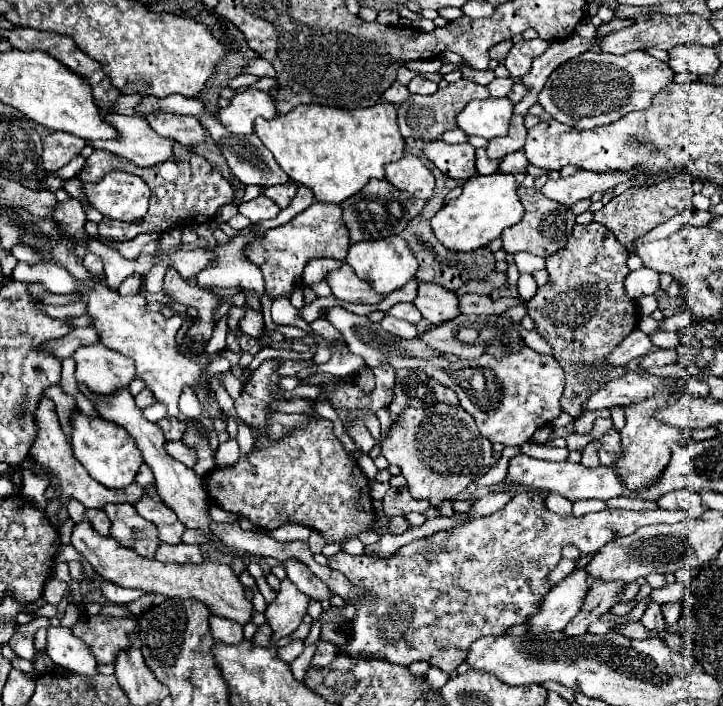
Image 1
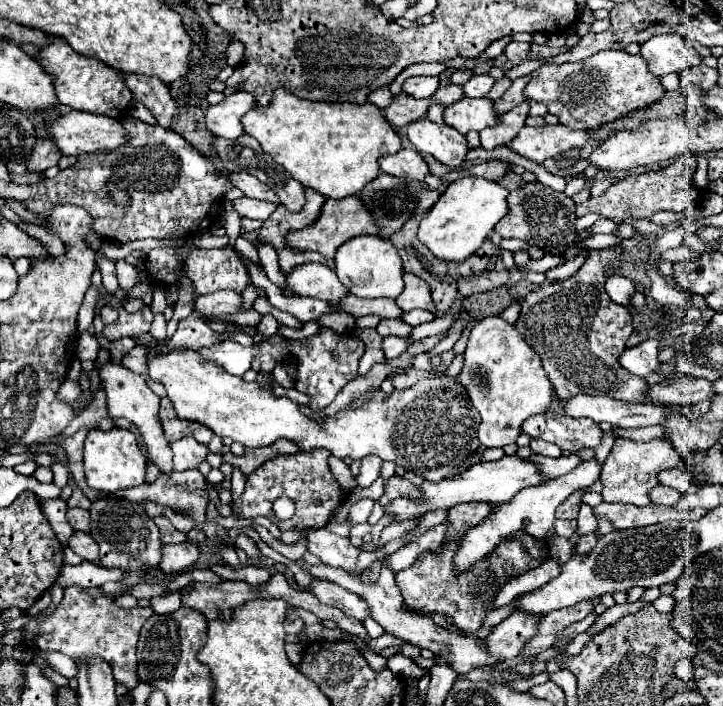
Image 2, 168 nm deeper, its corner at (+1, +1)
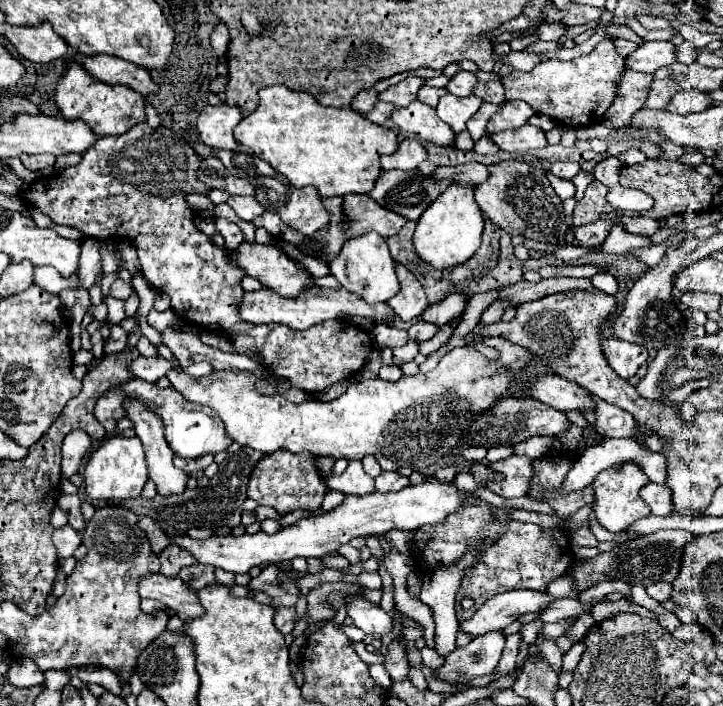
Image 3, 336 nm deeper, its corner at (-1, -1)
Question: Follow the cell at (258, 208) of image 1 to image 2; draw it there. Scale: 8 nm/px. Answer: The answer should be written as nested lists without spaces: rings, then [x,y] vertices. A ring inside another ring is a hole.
[[[239,198],[239,200],[233,200],[233,206],[235,210],[239,212],[239,216],[245,216],[245,218],[253,218],[253,220],[267,220],[273,210],[277,208],[275,204],[271,202],[265,202],[265,200],[253,200],[253,198]]]

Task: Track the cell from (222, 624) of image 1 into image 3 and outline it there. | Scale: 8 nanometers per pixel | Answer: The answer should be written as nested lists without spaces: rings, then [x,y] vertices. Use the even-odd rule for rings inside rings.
[[[149,574],[139,580],[139,596],[161,600],[167,608],[179,612],[179,618],[197,618],[203,614],[201,604],[197,604],[197,592],[193,592],[179,576],[167,578],[163,574]]]

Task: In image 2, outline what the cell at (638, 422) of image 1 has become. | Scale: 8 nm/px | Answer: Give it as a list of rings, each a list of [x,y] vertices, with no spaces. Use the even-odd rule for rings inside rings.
[[[617,438],[615,446],[611,448],[611,454],[607,456],[607,460],[601,468],[603,502],[625,502],[625,504],[635,504],[635,506],[651,504],[649,492],[651,492],[651,488],[655,488],[659,484],[657,474],[661,470],[675,468],[677,464],[679,464],[679,454],[663,438],[653,438],[649,442]]]

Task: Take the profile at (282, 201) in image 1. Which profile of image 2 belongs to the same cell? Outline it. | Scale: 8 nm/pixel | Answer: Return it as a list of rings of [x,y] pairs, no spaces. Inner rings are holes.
[[[239,172],[239,174],[229,174],[229,180],[235,188],[243,190],[245,196],[249,198],[257,198],[257,200],[267,200],[267,202],[273,202],[273,204],[279,204],[279,196],[267,186],[263,184],[261,180],[257,180],[255,176],[247,174],[247,172]]]

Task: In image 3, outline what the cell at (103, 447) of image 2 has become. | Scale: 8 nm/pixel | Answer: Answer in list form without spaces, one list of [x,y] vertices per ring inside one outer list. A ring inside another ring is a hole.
[[[113,436],[109,440],[103,440],[85,466],[85,490],[87,496],[95,500],[139,498],[145,482],[147,482],[147,470],[145,470],[143,446],[139,438]]]

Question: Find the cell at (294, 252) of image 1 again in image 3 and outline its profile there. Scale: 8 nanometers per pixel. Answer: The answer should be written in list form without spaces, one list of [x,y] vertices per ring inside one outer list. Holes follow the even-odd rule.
[[[347,194],[345,196],[345,216],[351,222],[347,230],[347,238],[363,236],[371,230],[381,234],[383,238],[389,238],[397,234],[407,222],[405,216],[379,206],[367,194]]]

